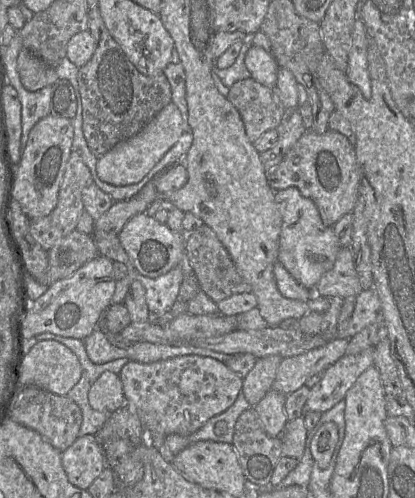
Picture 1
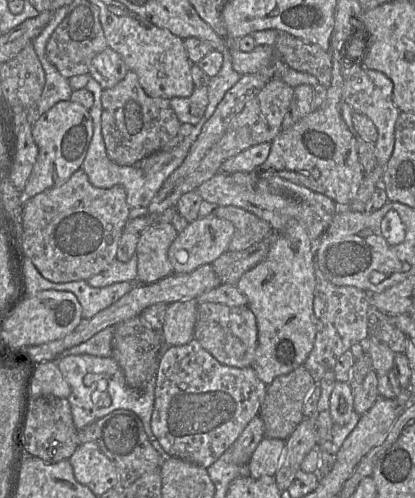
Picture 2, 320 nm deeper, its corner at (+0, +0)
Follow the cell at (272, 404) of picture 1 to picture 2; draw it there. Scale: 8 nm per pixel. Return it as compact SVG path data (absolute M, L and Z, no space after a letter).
M264 437L248 462L248 474L254 479L275 476L285 450L286 440Z

